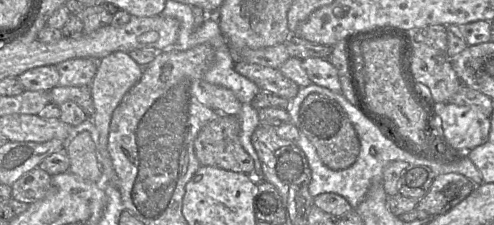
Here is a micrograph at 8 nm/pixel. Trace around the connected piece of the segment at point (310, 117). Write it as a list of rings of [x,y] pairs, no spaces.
[[[310,94],[301,104],[299,129],[315,147],[321,161],[332,170],[352,166],[360,151],[360,141],[346,112],[336,101],[319,94]]]

